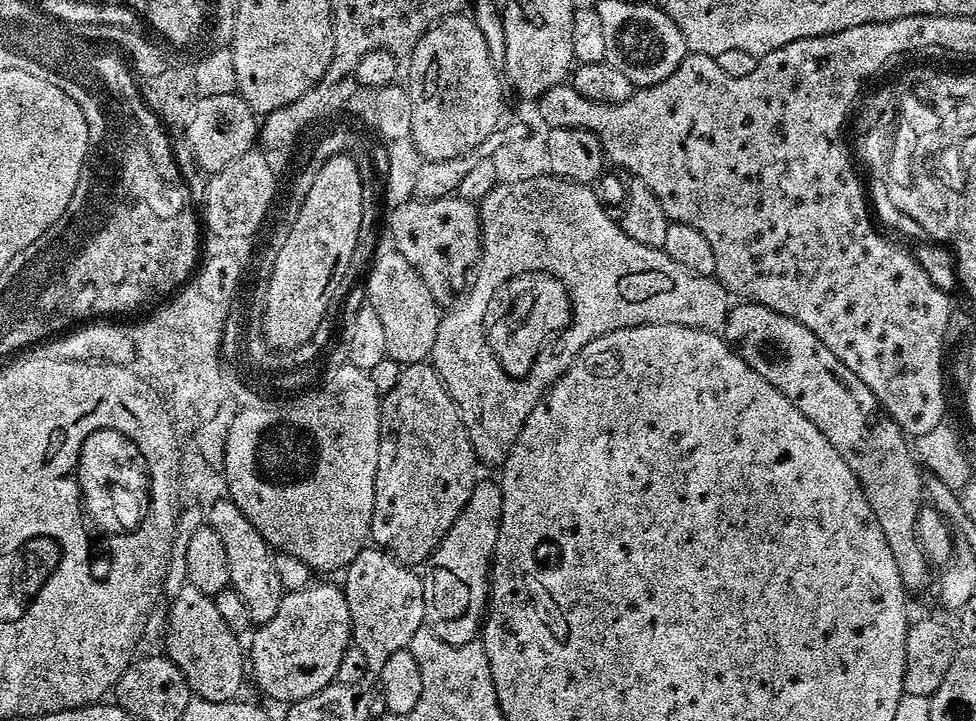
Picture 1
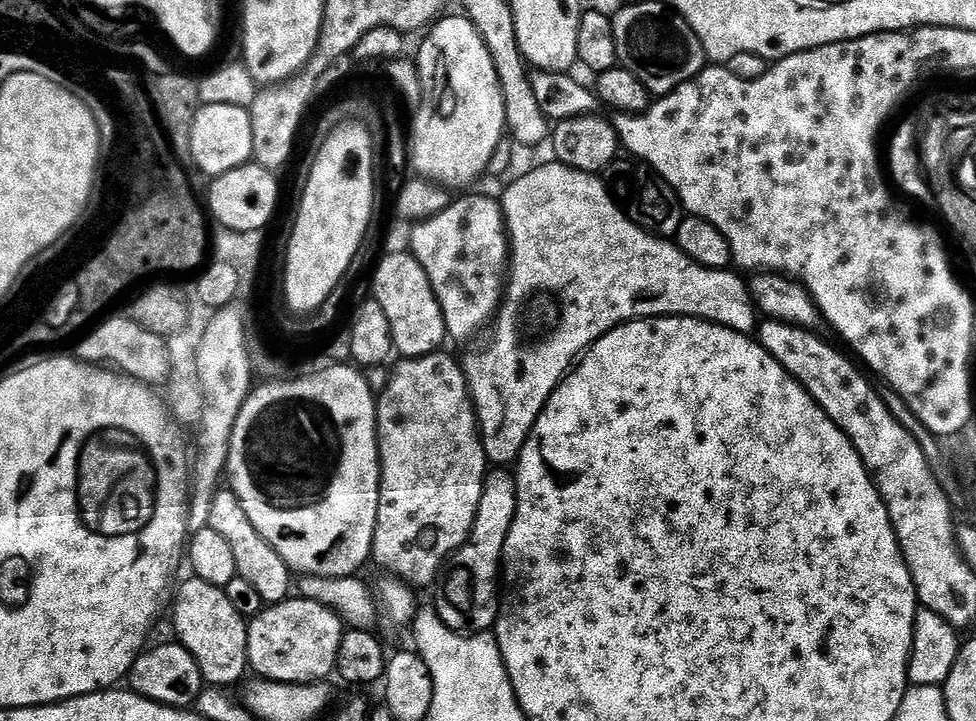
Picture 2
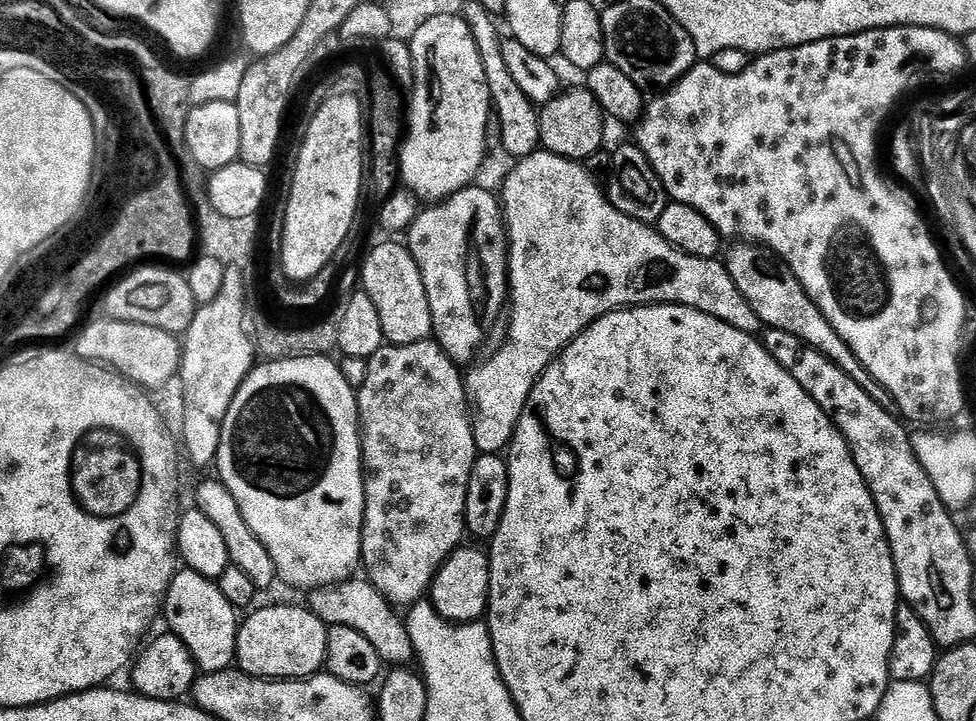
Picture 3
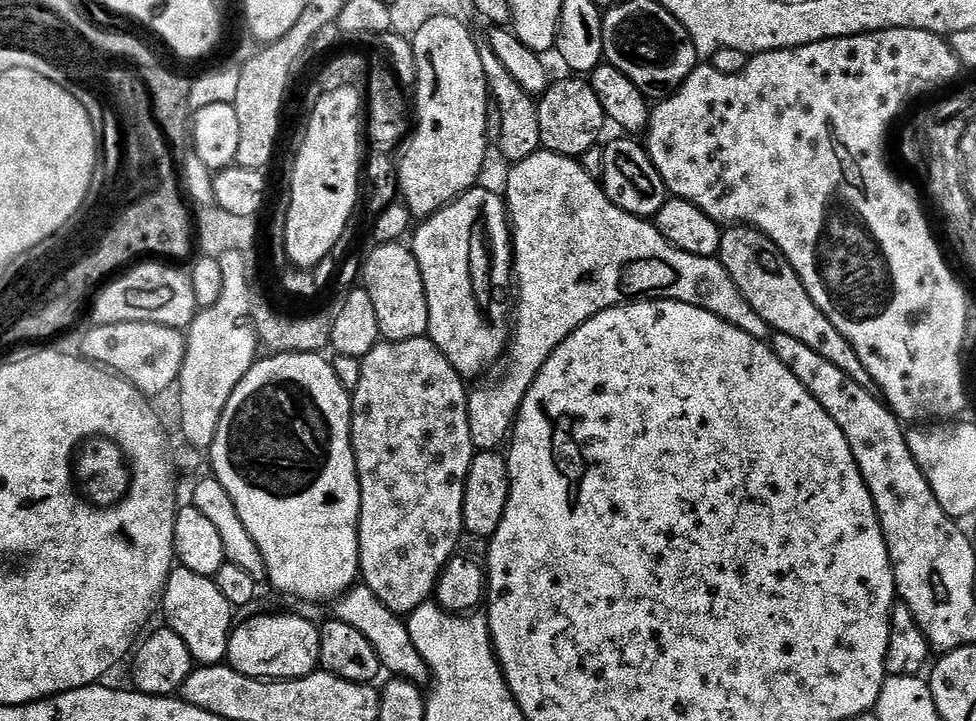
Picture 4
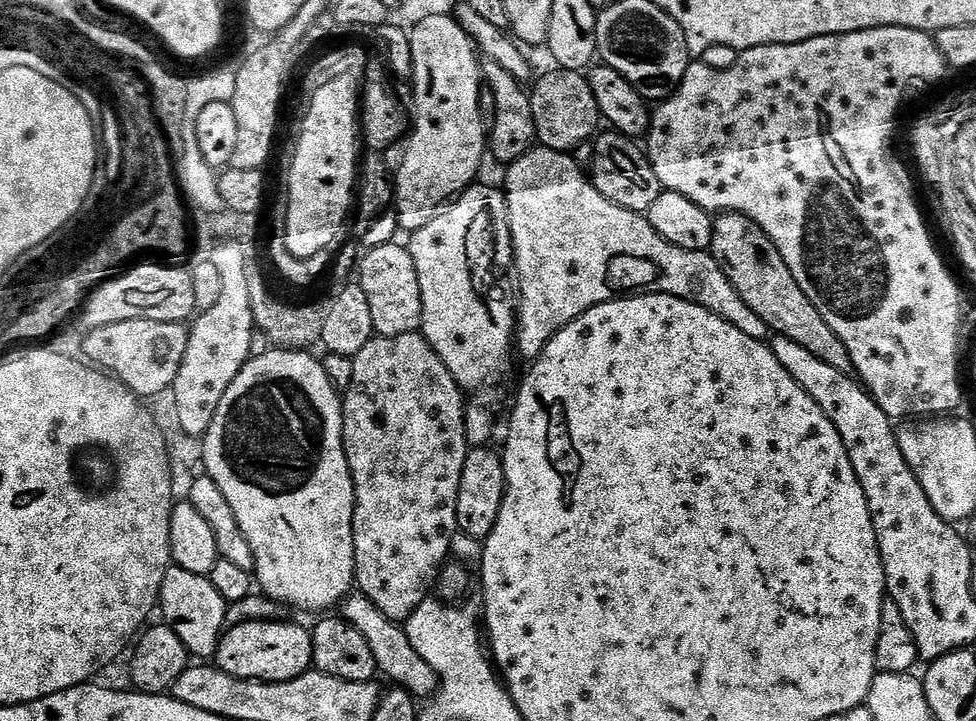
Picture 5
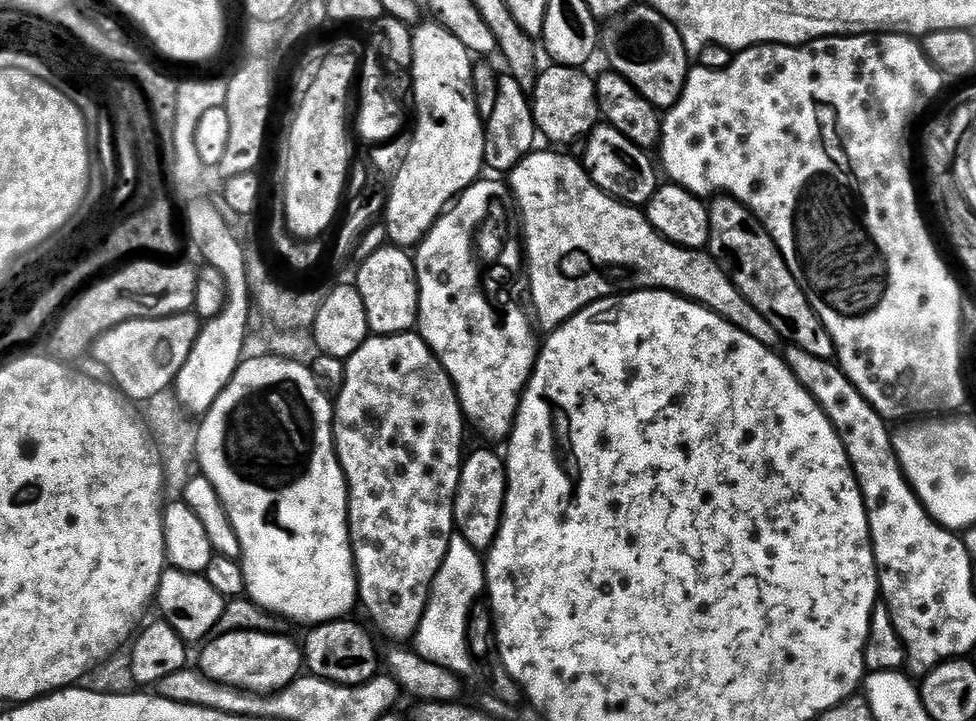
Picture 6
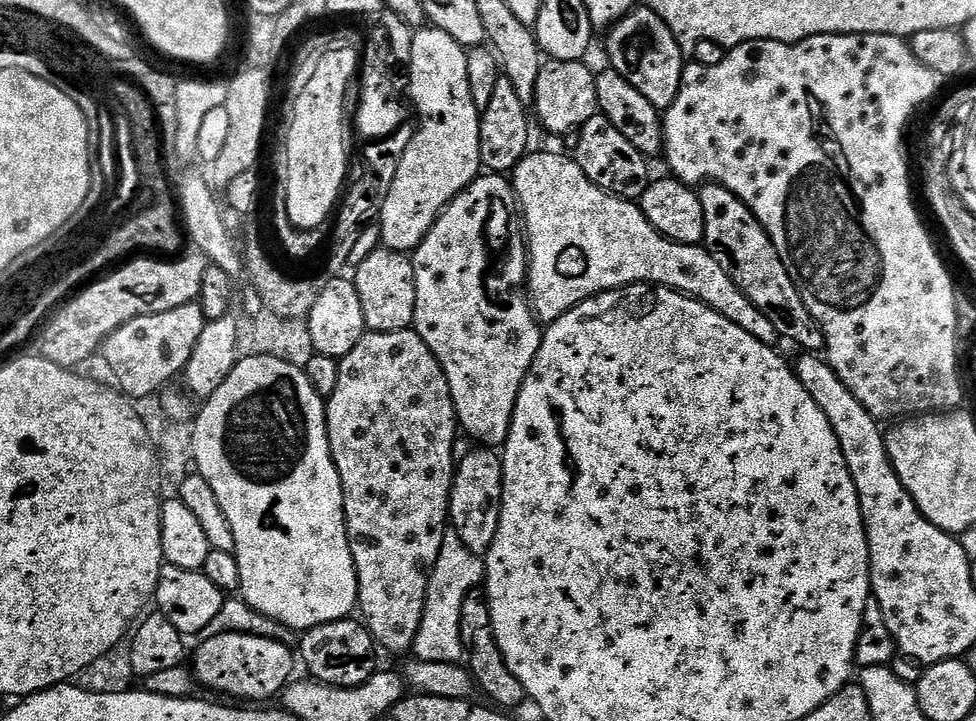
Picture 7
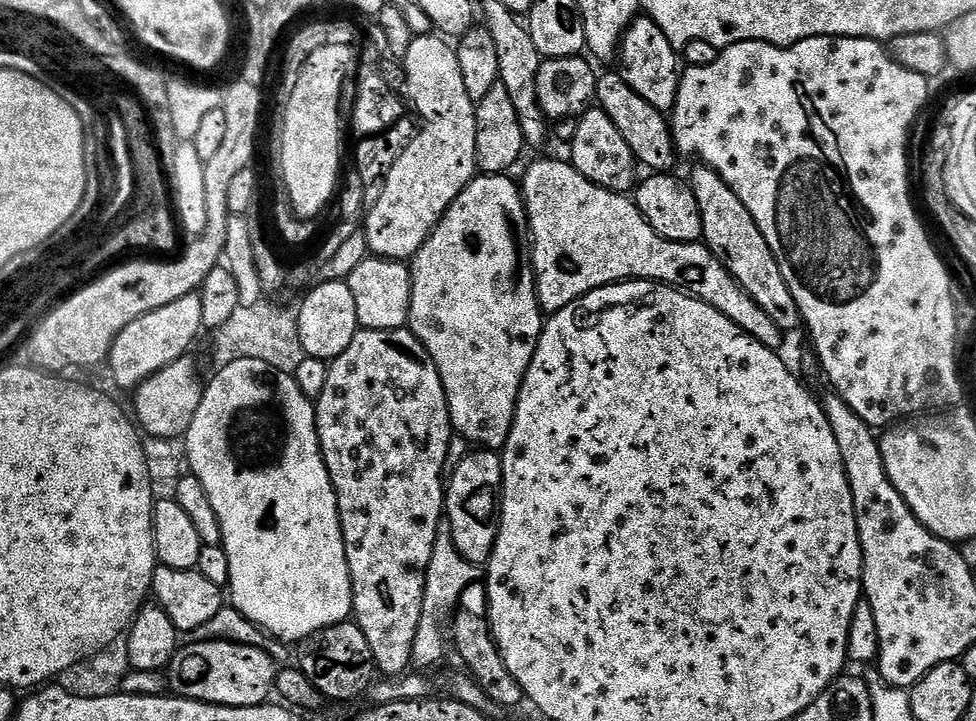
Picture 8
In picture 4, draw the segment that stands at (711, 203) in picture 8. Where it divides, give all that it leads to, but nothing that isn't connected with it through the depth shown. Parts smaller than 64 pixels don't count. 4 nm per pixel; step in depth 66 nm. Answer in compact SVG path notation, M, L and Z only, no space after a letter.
M750 226L729 227L721 233L718 259L730 274L739 292L746 298L746 302L749 302L758 316L768 323L769 329L775 333L788 334L790 338L809 346L816 354L833 363L838 370L842 370L848 378L853 379L862 390L866 390L871 396L879 395L877 383L862 366L857 352L850 346L848 339L841 335L837 327L818 310L809 292L802 286L801 279L768 237Z

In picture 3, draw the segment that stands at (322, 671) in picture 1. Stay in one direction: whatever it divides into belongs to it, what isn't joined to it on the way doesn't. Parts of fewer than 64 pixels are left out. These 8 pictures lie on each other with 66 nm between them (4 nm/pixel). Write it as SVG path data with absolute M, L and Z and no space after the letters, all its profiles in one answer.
M272 604L269 608L257 607L240 620L236 635L236 664L246 675L264 680L304 680L315 676L325 667L326 646L328 645L329 625L318 618L307 606L296 604Z

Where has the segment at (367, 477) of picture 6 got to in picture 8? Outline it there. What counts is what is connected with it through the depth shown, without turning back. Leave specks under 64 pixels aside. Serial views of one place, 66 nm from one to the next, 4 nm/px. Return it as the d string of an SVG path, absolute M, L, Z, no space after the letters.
M399 328L393 332L382 330L357 331L354 342L346 346L346 350L336 360L328 364L328 377L322 394L314 401L316 405L316 429L320 439L322 458L326 462L326 470L332 479L336 491L336 501L340 511L342 538L346 546L346 562L352 575L352 616L354 623L366 634L366 642L370 642L370 650L374 654L379 671L385 677L402 676L409 671L414 650L414 634L418 630L418 622L422 614L424 601L424 579L430 562L432 547L437 532L442 528L442 517L446 512L446 465L448 464L448 447L454 435L450 410L446 402L446 390L442 386L442 378L430 358L430 354L422 346L422 342L411 330Z

